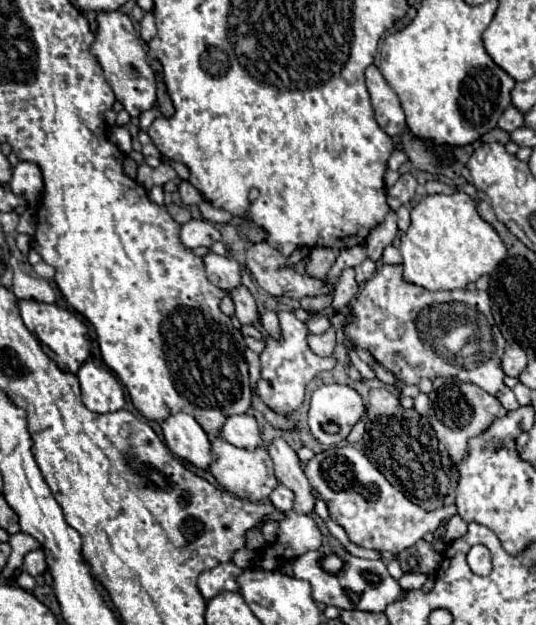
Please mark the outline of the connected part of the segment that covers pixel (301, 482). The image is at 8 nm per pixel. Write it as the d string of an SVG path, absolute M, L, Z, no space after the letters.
M273 438L271 444L267 446L269 456L275 464L275 474L283 486L293 490L295 494L295 508L301 514L311 514L315 506L315 498L311 494L311 484L303 474L303 468L299 464L299 458L295 450L283 440L283 438Z

